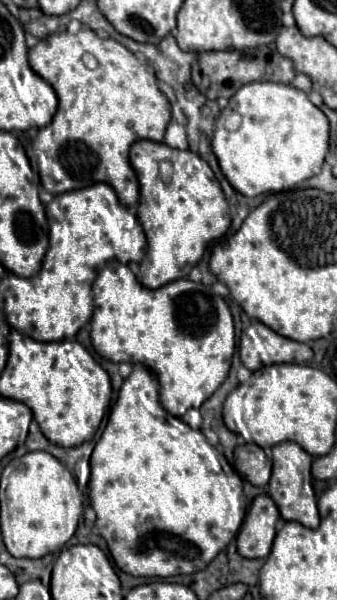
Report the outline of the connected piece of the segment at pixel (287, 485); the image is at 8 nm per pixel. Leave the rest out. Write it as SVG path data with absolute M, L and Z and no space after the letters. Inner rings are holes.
M285 441L273 447L272 461L273 471L269 481L269 495L279 507L281 517L285 521L299 521L309 529L317 529L319 511L317 511L317 499L315 499L313 479L311 479L311 461L313 461L311 455L303 451L297 443Z

